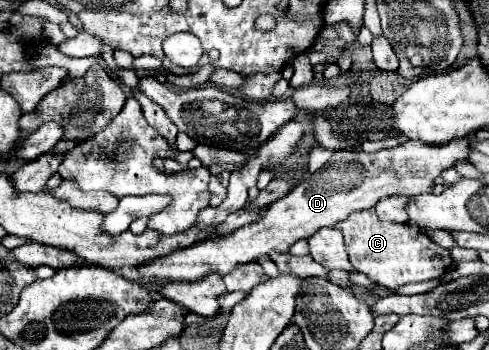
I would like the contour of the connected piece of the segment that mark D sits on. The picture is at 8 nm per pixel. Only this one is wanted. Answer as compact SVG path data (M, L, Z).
M468 136L468 140L450 140L440 148L432 148L428 144L420 144L420 140L410 140L392 150L378 150L372 154L366 154L362 150L334 152L318 172L308 174L308 178L304 178L292 192L270 204L258 222L242 226L232 234L220 236L216 240L206 240L194 244L192 248L176 250L174 254L158 258L146 266L140 266L138 270L148 280L148 290L154 292L154 280L196 282L210 272L224 276L238 264L258 260L272 250L288 252L294 242L312 236L322 226L332 226L348 218L352 212L372 208L384 196L430 194L436 178L440 178L444 170L452 168L456 162L468 162L470 142L472 138Z

